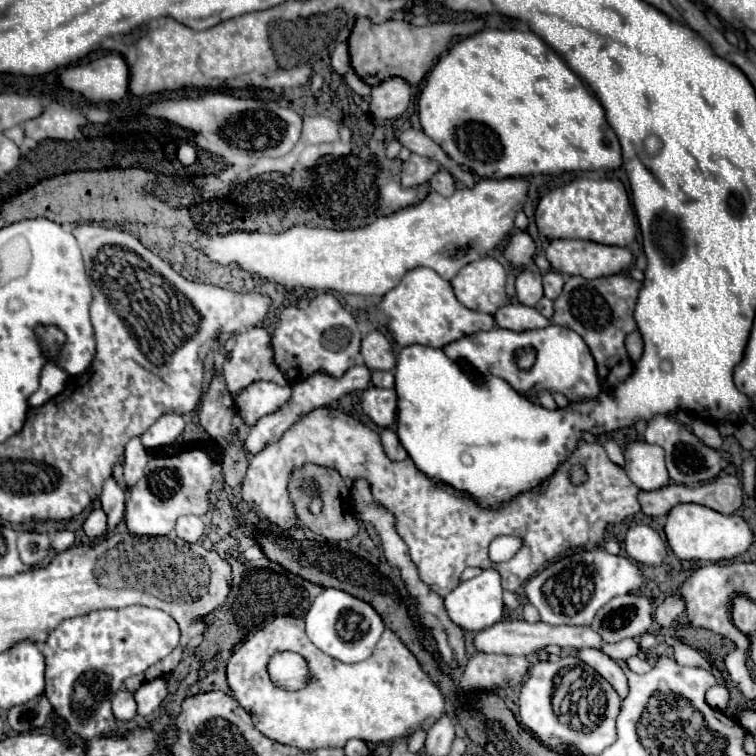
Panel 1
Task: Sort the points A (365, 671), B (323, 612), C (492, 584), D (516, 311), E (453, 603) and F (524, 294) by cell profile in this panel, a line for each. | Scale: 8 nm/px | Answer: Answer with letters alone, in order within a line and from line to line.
A
B
C E
D
F

